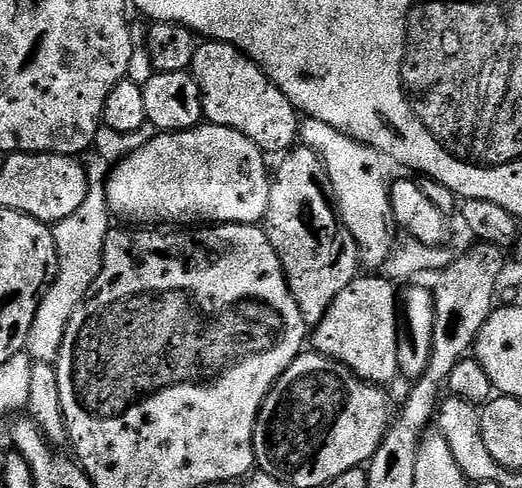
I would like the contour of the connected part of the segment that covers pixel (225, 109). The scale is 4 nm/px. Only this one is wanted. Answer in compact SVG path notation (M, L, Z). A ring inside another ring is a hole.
M219 40L199 43L194 52L192 75L200 86L202 110L209 123L244 134L267 154L286 154L295 147L300 136L298 109L267 78L264 69L249 60L236 46Z

